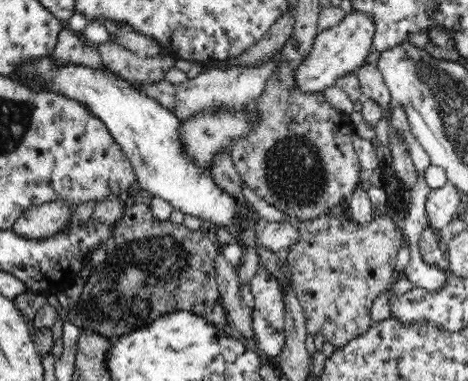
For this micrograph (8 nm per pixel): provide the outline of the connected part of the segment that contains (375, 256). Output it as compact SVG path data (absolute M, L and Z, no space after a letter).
M391 167L382 169L382 179L389 184L384 187L388 194L386 208L381 211L373 207L375 218L371 224L360 226L350 216L348 206L337 218L327 215L329 210L326 210L317 218L295 226L299 242L288 247L285 253L289 276L306 318L306 329L312 335L321 332L324 340L336 348L372 325L371 302L394 283L391 278L404 238L398 226L401 222L395 213L391 214L392 207L400 205L396 200L399 190L393 191L392 187L402 182Z

